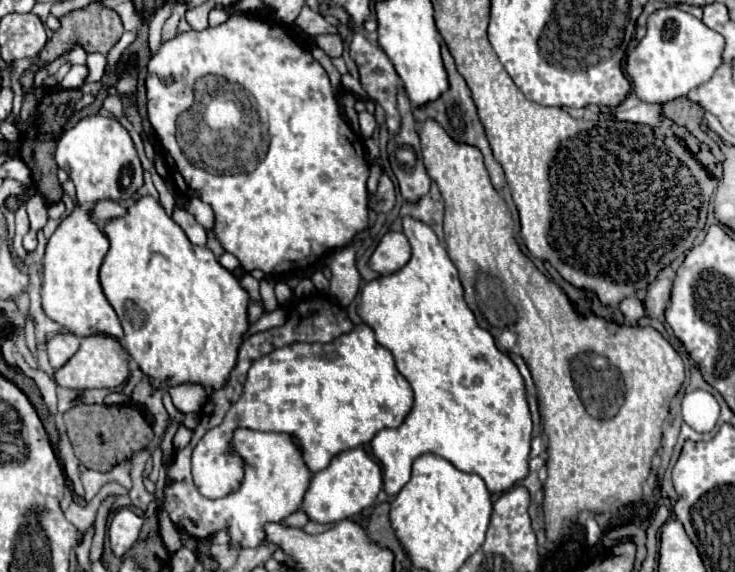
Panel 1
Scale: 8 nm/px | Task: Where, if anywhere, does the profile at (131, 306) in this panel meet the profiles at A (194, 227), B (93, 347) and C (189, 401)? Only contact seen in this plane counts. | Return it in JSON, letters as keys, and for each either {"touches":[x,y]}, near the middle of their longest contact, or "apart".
{"A":{"touches":[185,233]},"B":{"touches":[127,352]},"C":{"touches":[189,383]}}

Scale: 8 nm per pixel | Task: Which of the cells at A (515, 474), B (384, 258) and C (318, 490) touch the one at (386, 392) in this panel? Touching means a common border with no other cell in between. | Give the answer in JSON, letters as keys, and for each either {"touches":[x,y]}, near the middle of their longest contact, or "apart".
{"A":{"touches":[399,374]},"B":"apart","C":{"touches":[336,455]}}

